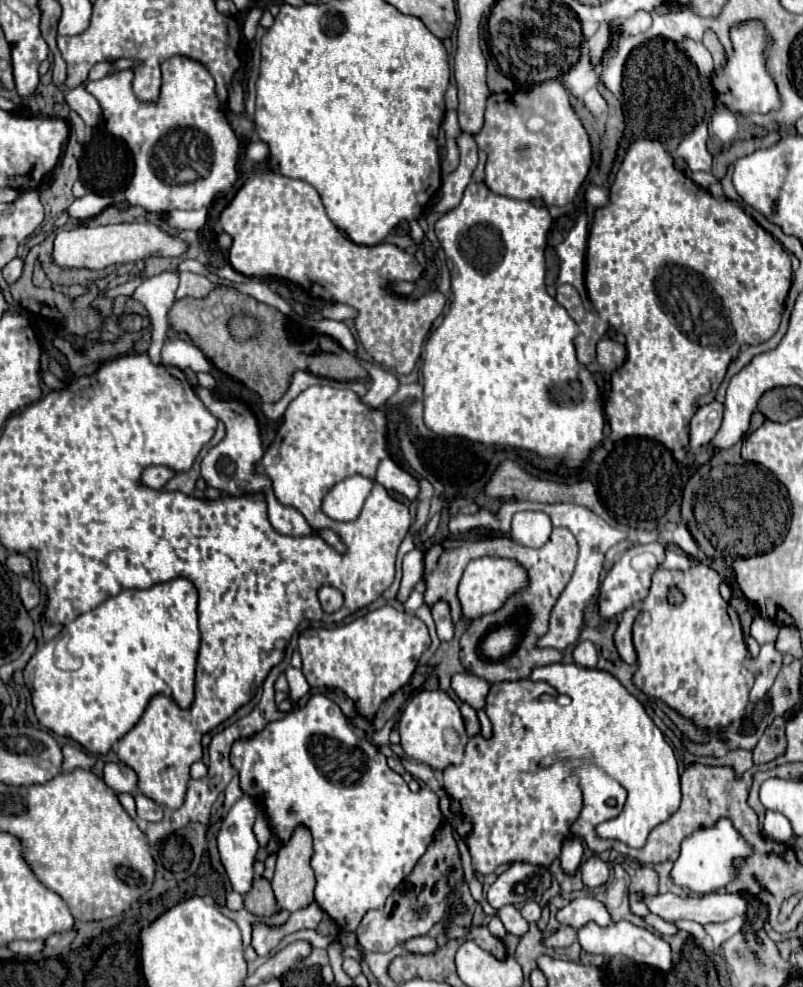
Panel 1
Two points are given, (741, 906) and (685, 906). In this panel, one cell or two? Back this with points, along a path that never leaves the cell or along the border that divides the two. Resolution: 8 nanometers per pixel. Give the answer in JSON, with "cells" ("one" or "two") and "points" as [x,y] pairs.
{"cells":"one","points":[[713,905]]}

